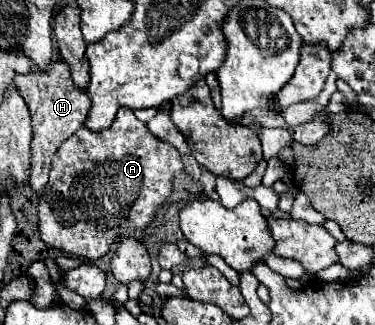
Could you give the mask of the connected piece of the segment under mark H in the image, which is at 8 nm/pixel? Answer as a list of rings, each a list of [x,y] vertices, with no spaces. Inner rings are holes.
[[[54,62],[48,66],[48,70],[34,70],[32,74],[16,78],[16,88],[30,108],[32,128],[34,128],[30,186],[38,196],[42,196],[42,192],[48,184],[52,154],[58,150],[58,146],[66,138],[70,138],[80,126],[84,126],[84,120],[90,110],[90,98],[74,86],[66,62]]]

